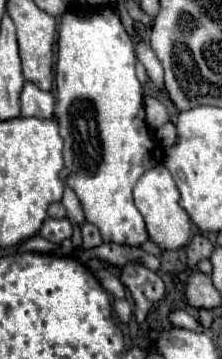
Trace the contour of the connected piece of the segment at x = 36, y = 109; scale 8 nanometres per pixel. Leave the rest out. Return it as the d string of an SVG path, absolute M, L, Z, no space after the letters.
M25 82L21 92L21 116L49 120L55 110L55 100L51 92L41 92L35 84Z

